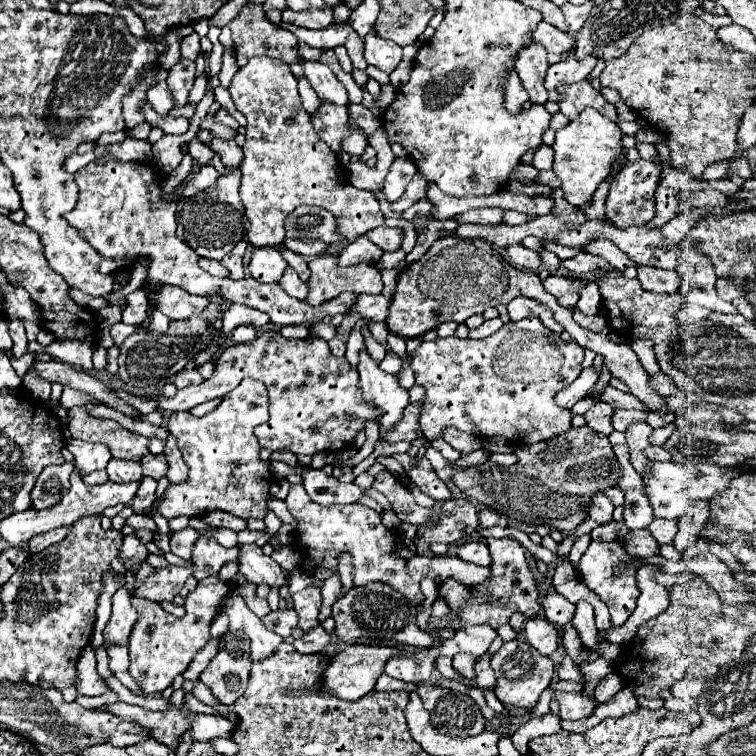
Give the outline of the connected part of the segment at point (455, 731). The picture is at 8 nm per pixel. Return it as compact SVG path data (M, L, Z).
M420 685L418 695L422 697L426 711L436 711L436 729L440 733L450 737L474 737L486 729L480 707L466 693Z

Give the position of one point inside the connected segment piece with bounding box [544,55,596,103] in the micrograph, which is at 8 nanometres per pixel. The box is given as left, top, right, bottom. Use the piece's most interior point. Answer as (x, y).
(570, 71)

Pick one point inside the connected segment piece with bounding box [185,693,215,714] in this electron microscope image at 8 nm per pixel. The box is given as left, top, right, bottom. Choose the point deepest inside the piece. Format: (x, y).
(192, 704)

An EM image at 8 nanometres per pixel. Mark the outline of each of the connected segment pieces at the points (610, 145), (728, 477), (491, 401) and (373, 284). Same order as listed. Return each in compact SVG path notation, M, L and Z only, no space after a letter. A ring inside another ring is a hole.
M584 109L574 121L570 121L564 129L556 133L554 153L556 161L552 169L560 179L560 189L564 191L564 199L570 205L580 207L594 195L598 185L610 175L612 161L616 161L616 157L624 153L622 131L616 123L600 115L596 109Z
M670 461L652 463L648 465L648 471L650 471L650 477L642 479L642 483L644 483L644 495L648 497L654 515L674 519L674 521L680 519L694 501L712 499L714 495L724 491L730 485L730 481L738 475L738 471L730 471L726 467L718 467L708 461L700 461L696 465L674 465Z
M526 317L526 319L518 321L518 323L510 321L510 323L502 325L500 331L496 331L494 335L490 335L490 337L486 337L486 339L476 339L476 341L474 341L474 339L458 339L458 337L446 337L446 339L436 337L434 341L424 341L424 343L412 353L412 357L410 357L410 365L412 365L414 373L416 373L416 383L426 389L426 399L424 399L424 405L422 405L424 413L420 413L420 429L422 429L422 433L426 435L428 441L442 437L442 429L446 429L446 427L456 427L456 429L460 429L460 431L464 431L464 433L468 433L468 435L480 437L480 439L488 439L488 437L494 437L494 435L502 435L502 437L506 437L512 445L530 445L530 443L538 443L538 441L556 437L556 435L560 435L560 433L564 433L564 431L570 429L572 413L570 413L568 409L558 407L558 405L554 403L554 395L556 395L560 389L564 389L566 385L570 385L570 383L580 375L580 371L582 371L582 359L584 359L584 349L582 349L580 345L576 345L574 341L570 341L570 343L568 343L568 341L562 341L560 335L550 333L536 317Z
M324 253L308 263L310 279L308 279L308 297L304 299L304 303L322 305L324 301L334 299L344 291L352 291L356 295L382 293L380 271L374 265L360 263L356 267L340 267L336 259L338 255Z

